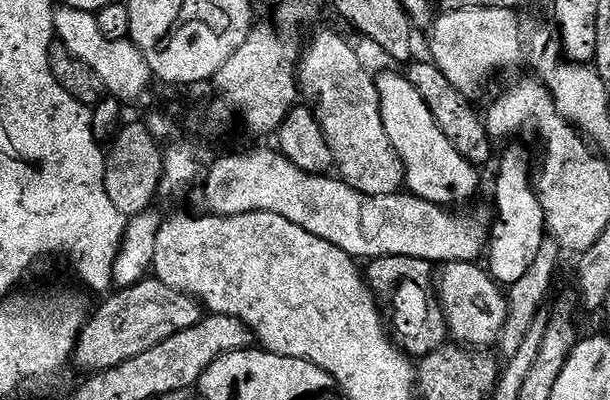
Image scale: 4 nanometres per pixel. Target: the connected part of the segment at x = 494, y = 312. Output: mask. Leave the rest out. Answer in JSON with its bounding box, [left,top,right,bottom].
[439,262,509,347]

